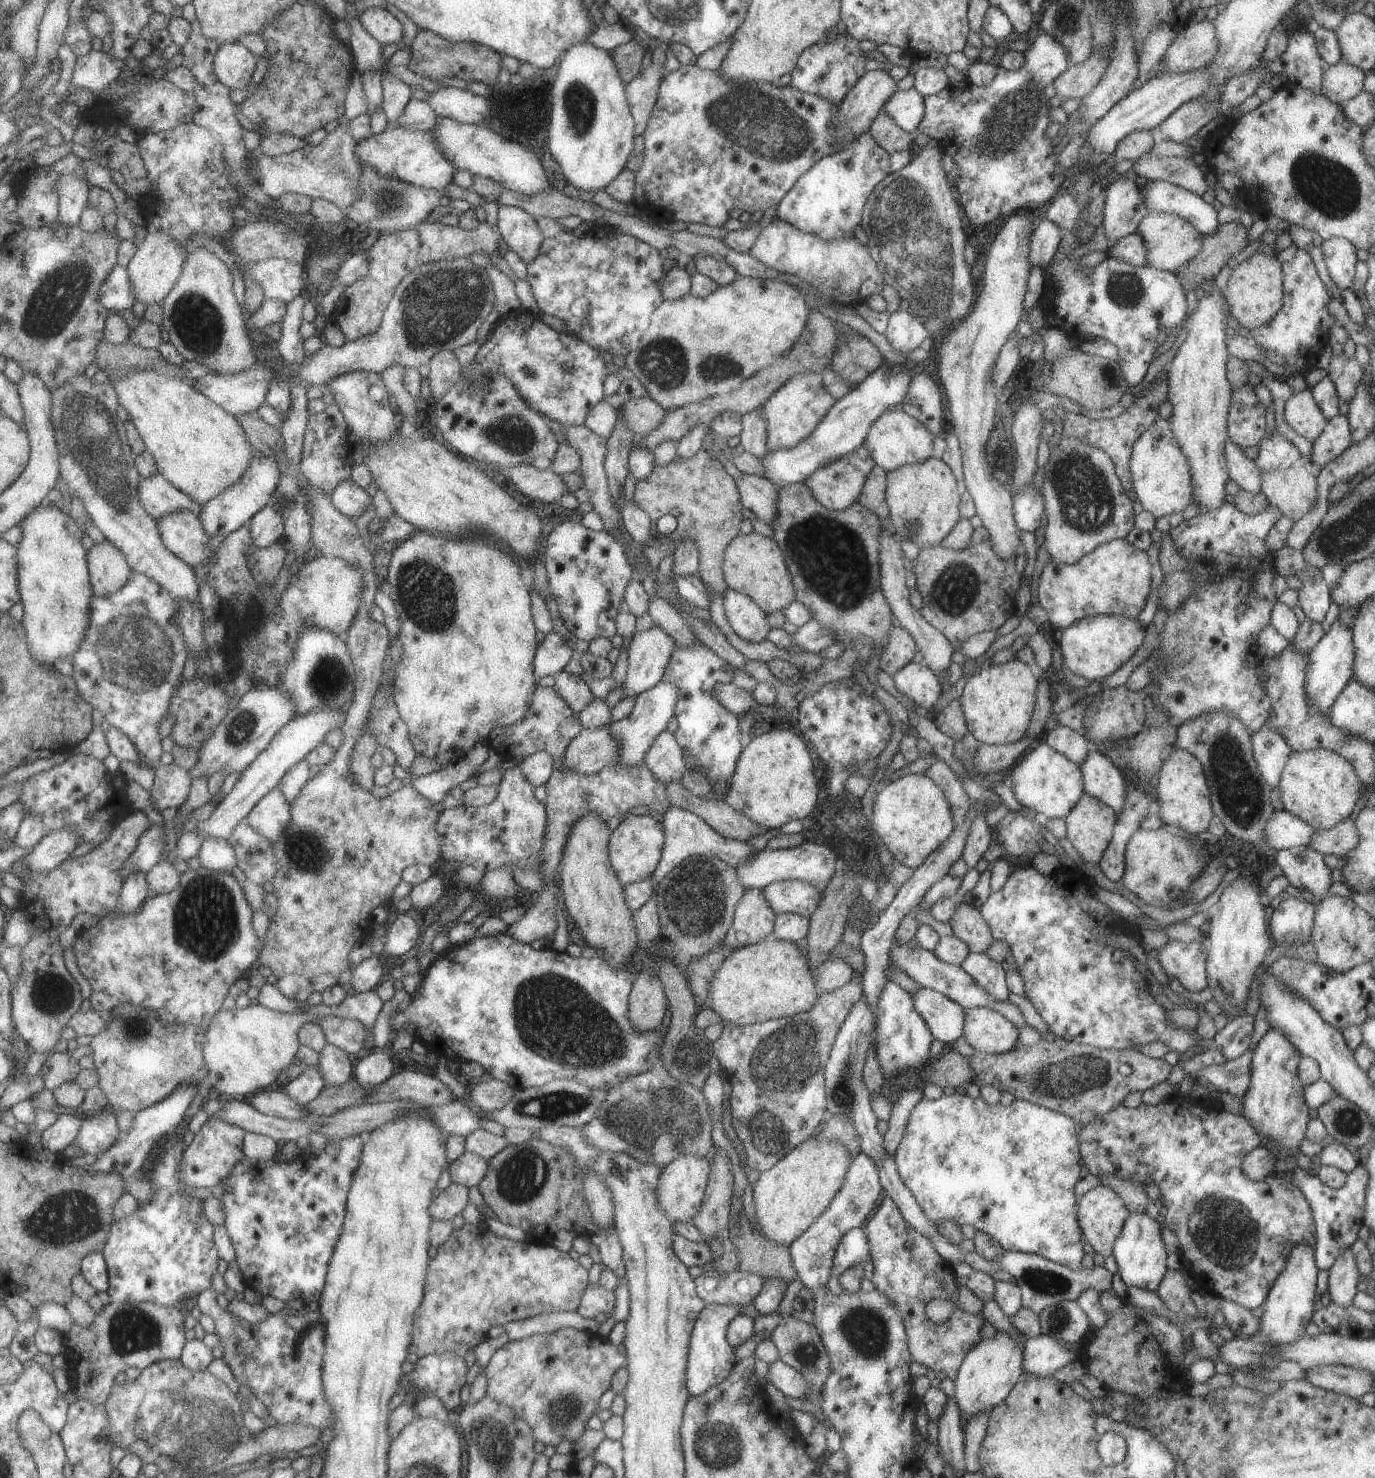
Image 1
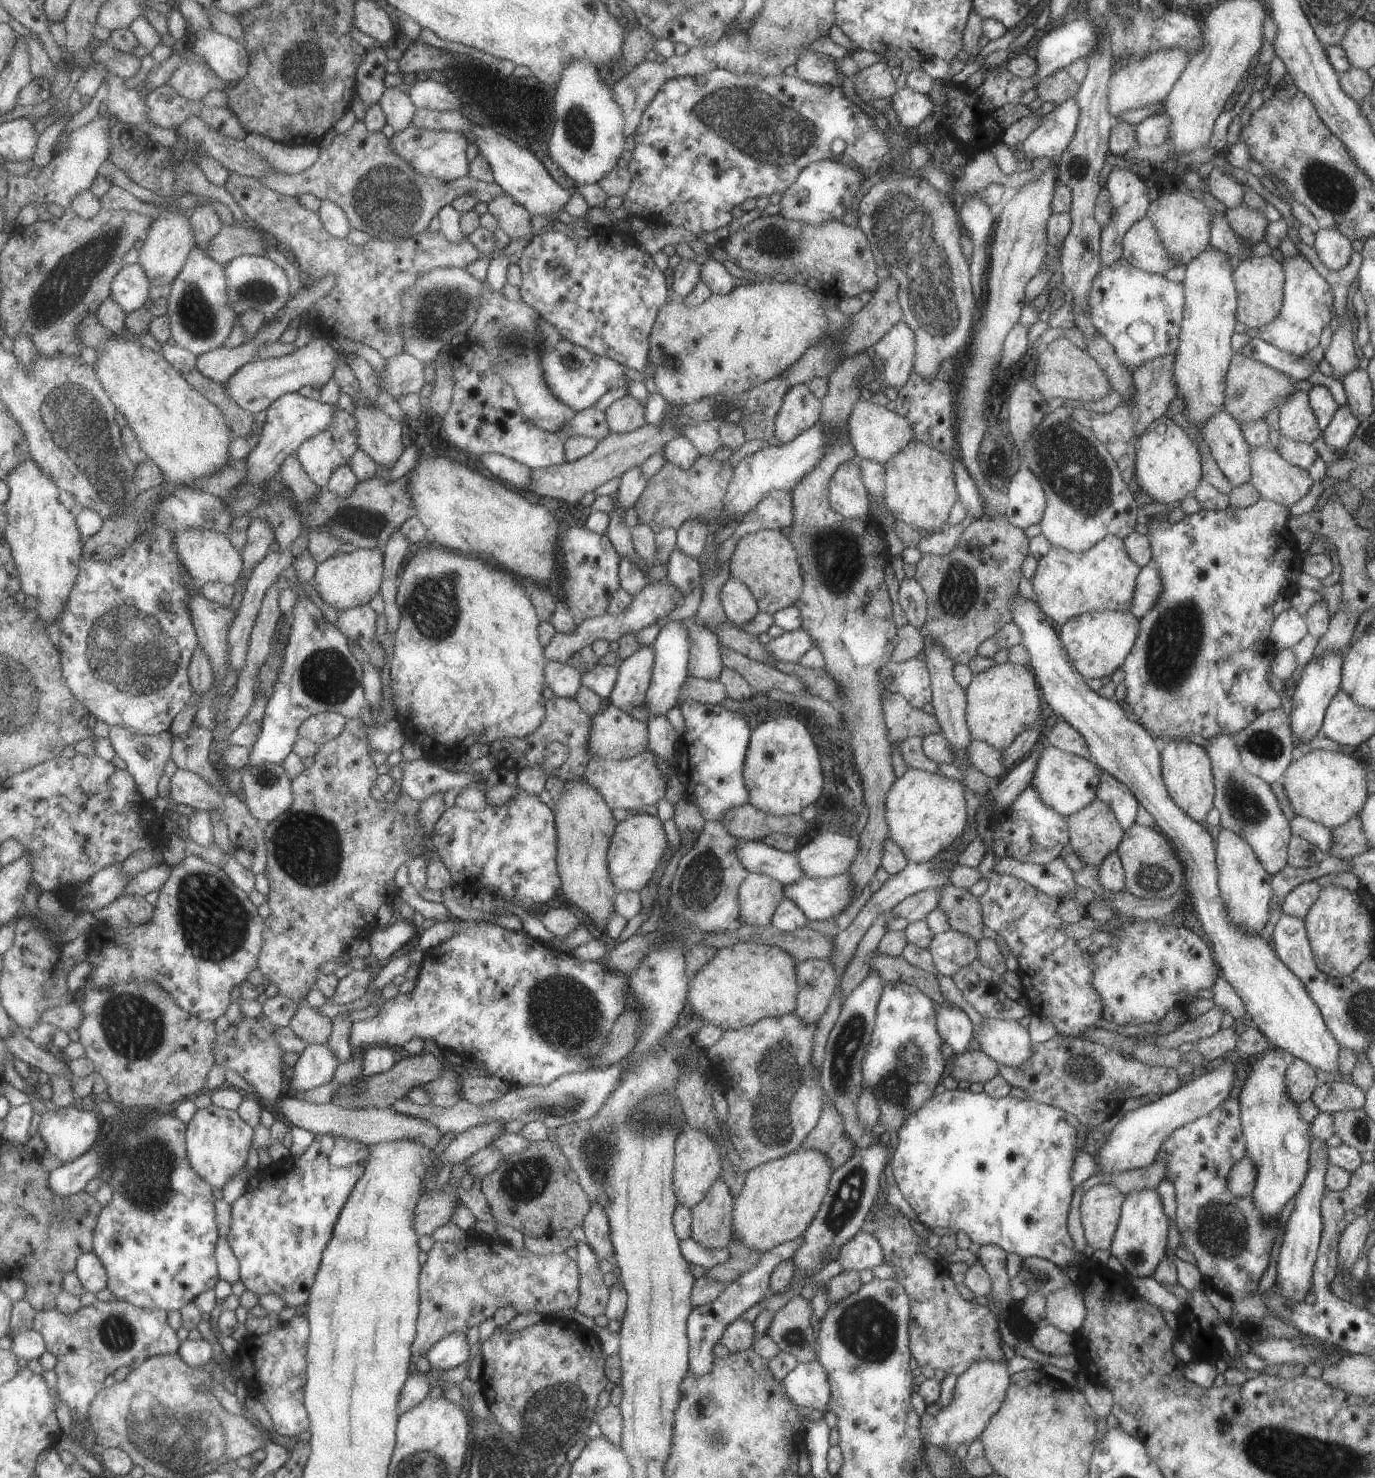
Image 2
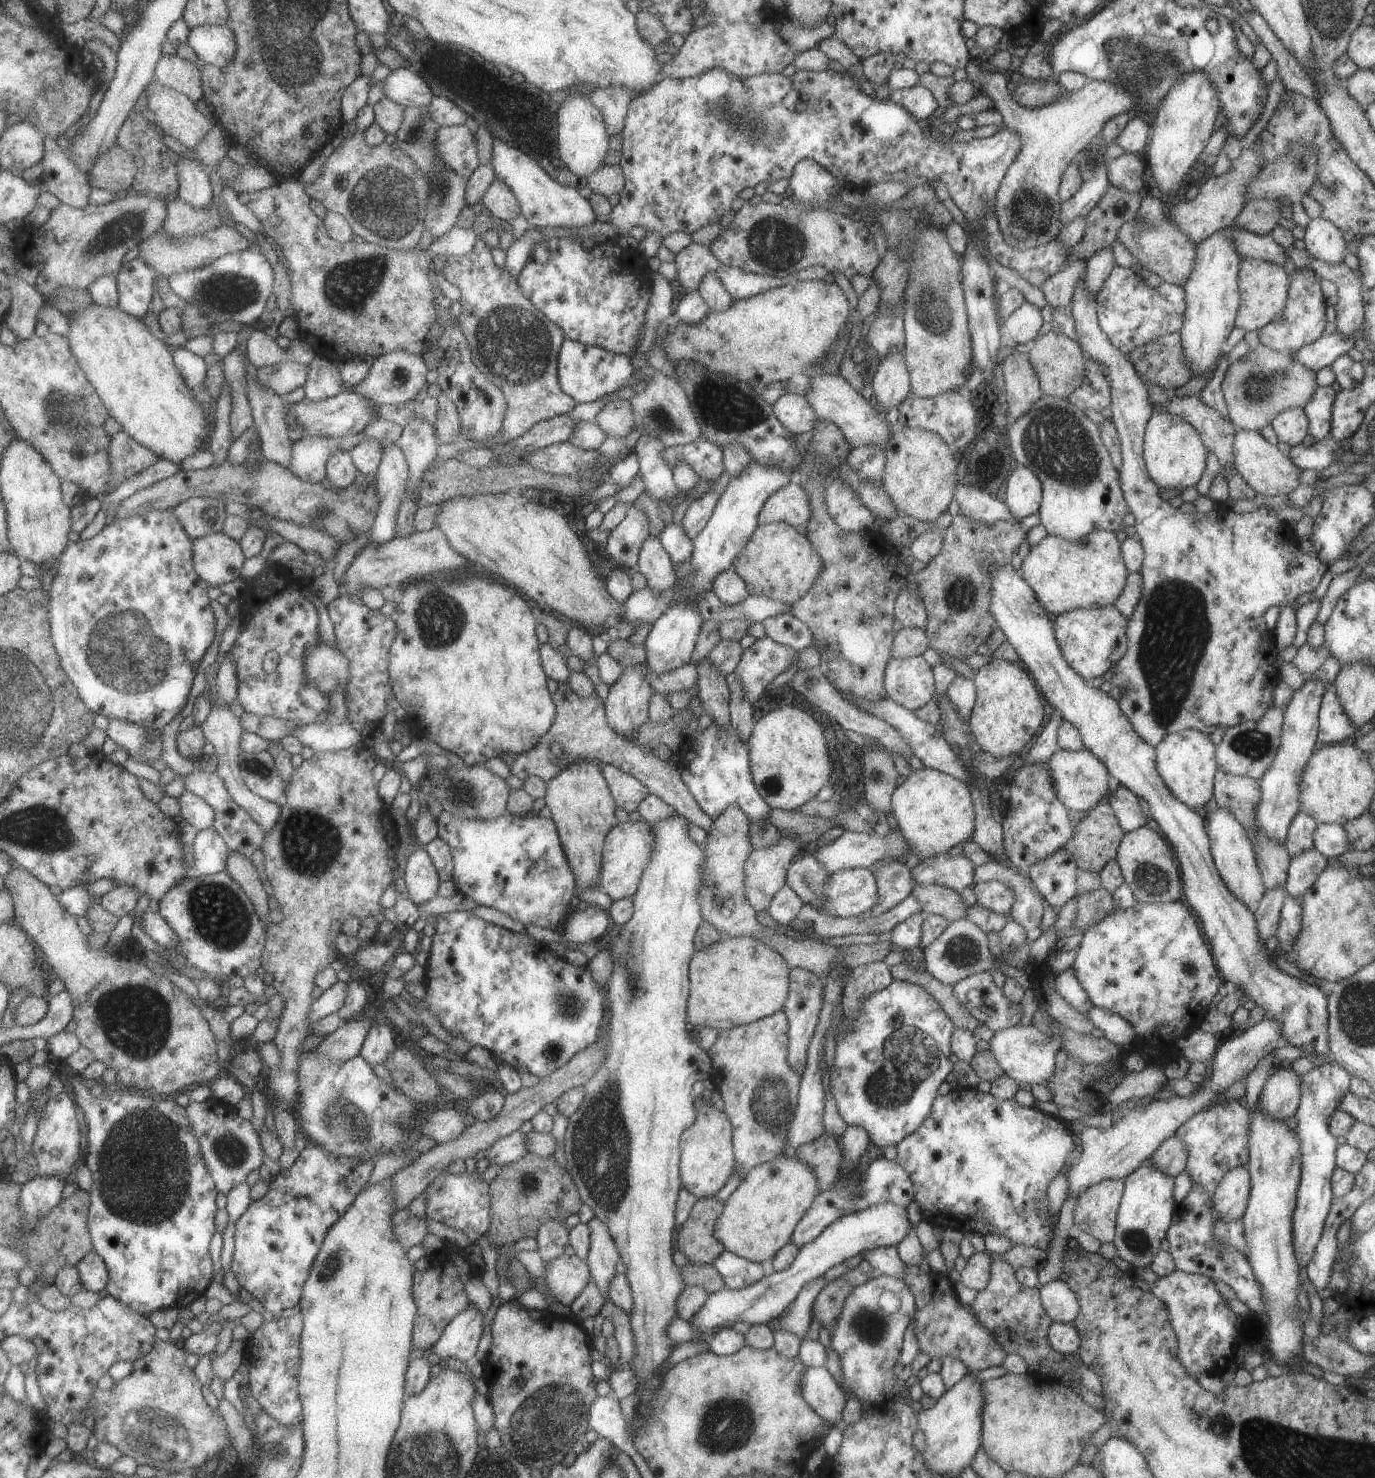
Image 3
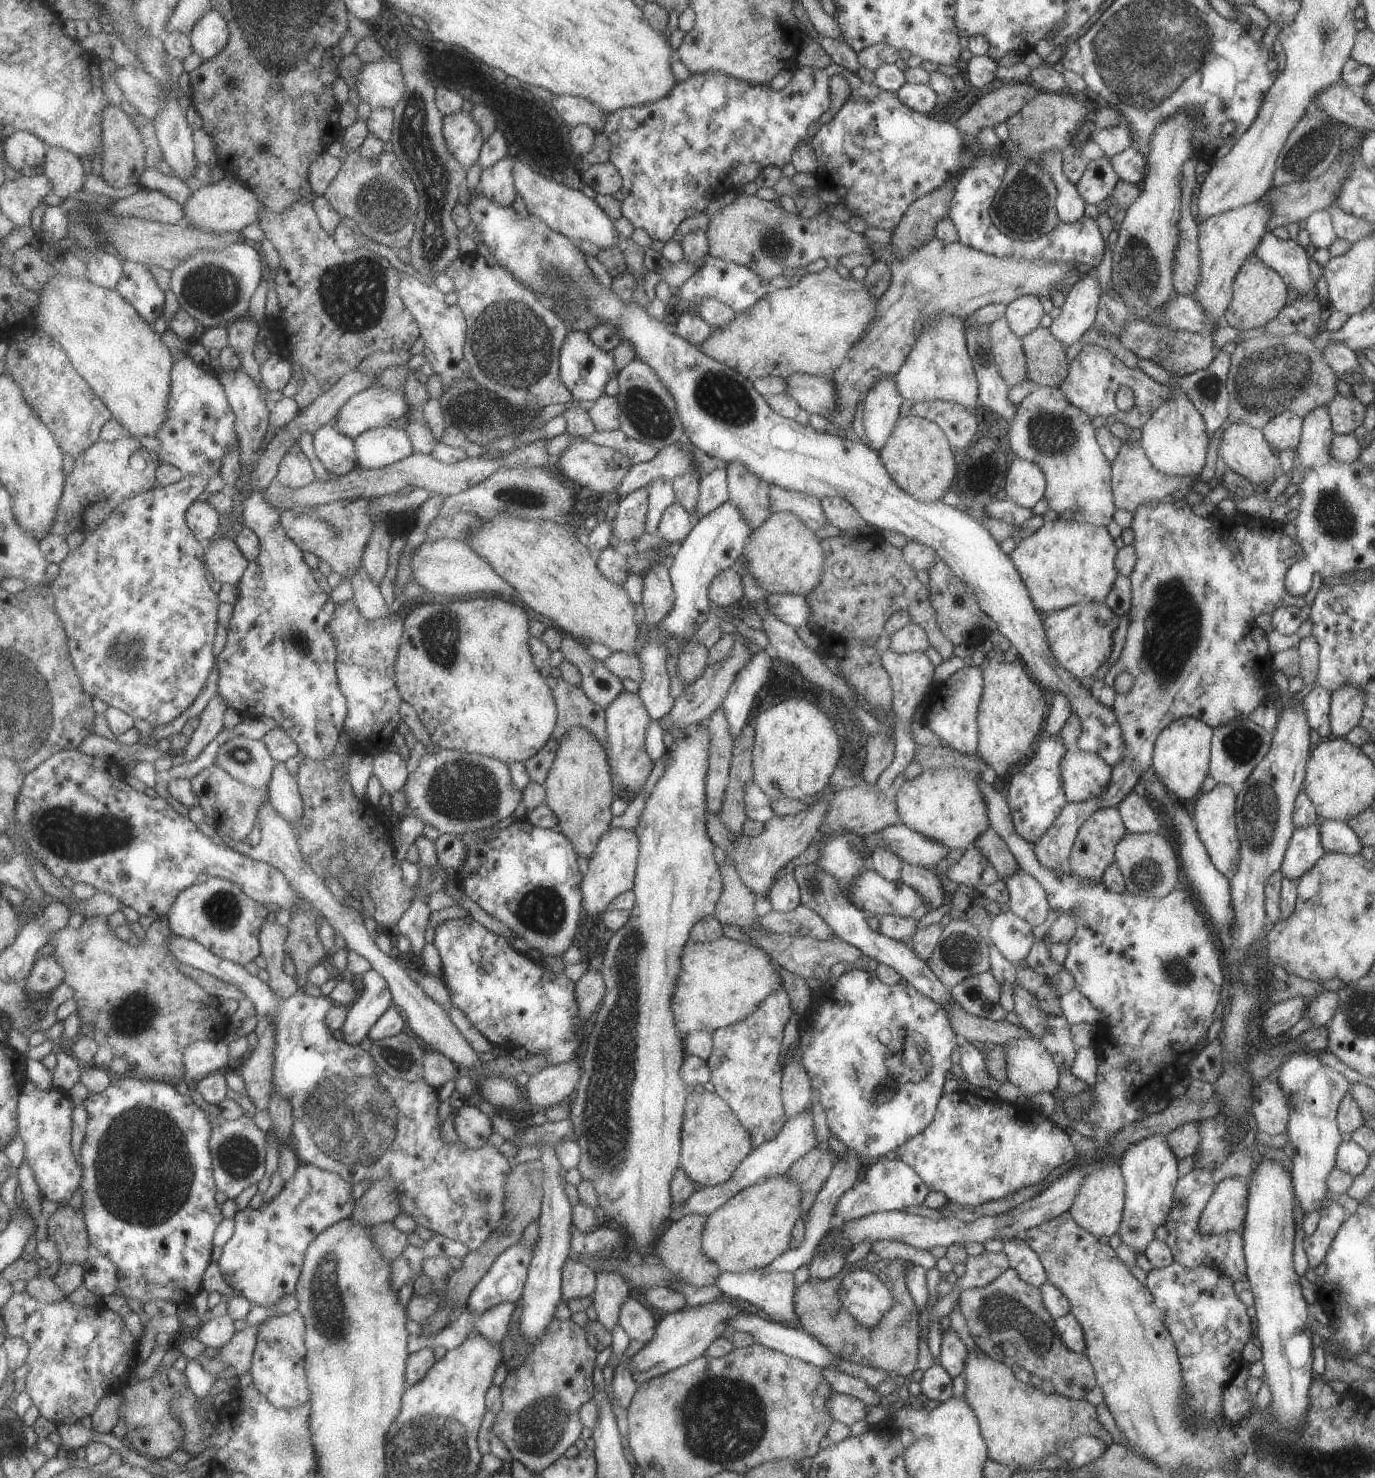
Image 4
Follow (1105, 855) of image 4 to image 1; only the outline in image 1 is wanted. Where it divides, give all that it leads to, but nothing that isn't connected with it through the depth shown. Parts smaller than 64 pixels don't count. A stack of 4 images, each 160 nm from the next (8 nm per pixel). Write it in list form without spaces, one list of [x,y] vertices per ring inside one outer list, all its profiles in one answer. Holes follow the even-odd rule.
[[[1081,794],[1073,809],[1064,817],[1066,839],[1083,862],[1099,863],[1111,842],[1116,816],[1109,806]]]

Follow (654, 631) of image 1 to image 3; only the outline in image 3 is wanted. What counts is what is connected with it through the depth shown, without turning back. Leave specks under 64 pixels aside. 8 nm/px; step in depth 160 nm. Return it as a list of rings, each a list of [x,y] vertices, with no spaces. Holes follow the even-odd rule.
[[[643,664],[625,667],[621,676],[608,686],[608,693],[603,704],[604,713],[611,730],[625,738],[630,738],[630,734],[648,720],[649,699],[655,691],[646,681],[645,675]]]

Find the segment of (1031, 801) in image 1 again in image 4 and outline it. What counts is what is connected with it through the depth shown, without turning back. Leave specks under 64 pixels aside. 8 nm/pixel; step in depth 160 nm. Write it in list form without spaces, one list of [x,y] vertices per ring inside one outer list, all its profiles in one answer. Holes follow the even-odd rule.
[[[1067,748],[1060,762],[1060,779],[1067,803],[1100,797],[1112,768],[1095,753]]]

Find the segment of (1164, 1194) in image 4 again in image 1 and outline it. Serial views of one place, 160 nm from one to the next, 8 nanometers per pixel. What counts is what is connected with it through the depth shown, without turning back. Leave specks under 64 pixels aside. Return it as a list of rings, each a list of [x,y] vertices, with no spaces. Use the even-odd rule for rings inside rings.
[[[1146,1210],[1143,1212],[1129,1212],[1123,1222],[1123,1227],[1115,1242],[1113,1242],[1112,1255],[1118,1267],[1118,1274],[1126,1286],[1141,1288],[1148,1292],[1156,1292],[1165,1267],[1165,1245],[1161,1238],[1160,1230],[1162,1223],[1160,1219],[1153,1219]]]

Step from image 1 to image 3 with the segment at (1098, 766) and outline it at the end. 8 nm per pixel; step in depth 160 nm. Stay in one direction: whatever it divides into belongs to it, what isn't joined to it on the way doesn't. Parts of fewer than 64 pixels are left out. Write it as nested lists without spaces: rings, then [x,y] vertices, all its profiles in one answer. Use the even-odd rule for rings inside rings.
[[[1112,783],[1107,802],[1111,805],[1120,830],[1123,830],[1124,833],[1149,823],[1143,818],[1137,797],[1121,783]]]

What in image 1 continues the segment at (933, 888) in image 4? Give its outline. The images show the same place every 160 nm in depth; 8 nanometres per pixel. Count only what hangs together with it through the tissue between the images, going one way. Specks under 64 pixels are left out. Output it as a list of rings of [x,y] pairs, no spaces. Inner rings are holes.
[[[957,898],[957,910],[949,920],[949,926],[953,935],[967,944],[970,953],[984,953],[993,942],[980,911],[961,898]]]

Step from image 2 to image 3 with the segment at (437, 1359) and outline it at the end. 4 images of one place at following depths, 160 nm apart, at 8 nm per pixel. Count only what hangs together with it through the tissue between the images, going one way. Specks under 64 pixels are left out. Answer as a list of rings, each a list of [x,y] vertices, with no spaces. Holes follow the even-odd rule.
[[[469,1302],[468,1309],[452,1318],[443,1336],[431,1349],[445,1360],[452,1356],[468,1364],[475,1352],[483,1351],[482,1318],[483,1315],[477,1311],[475,1305]],[[475,1348],[480,1348],[480,1350],[475,1350]]]

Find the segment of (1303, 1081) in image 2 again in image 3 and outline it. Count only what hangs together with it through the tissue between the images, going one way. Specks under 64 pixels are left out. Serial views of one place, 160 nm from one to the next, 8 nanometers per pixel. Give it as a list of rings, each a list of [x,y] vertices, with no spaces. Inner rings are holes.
[[[1282,1066],[1265,1080],[1257,1105],[1272,1119],[1285,1121],[1296,1114],[1300,1103],[1300,1084],[1300,1076],[1290,1066]]]

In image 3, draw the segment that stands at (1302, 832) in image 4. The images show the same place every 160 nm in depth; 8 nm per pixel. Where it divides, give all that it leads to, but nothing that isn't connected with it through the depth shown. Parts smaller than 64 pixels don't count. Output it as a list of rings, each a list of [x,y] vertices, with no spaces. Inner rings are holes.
[[[1315,848],[1290,857],[1284,884],[1286,894],[1300,904],[1303,893],[1315,882],[1327,865],[1328,859]]]

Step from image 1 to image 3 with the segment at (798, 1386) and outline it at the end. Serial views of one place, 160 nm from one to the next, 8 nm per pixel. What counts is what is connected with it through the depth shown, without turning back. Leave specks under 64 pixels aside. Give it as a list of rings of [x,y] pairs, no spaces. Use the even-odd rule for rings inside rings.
[[[825,1364],[804,1368],[800,1374],[800,1393],[806,1405],[823,1420],[833,1425],[841,1419],[846,1396]]]

